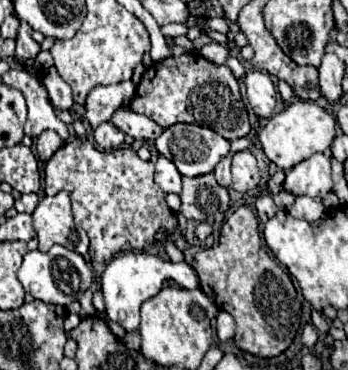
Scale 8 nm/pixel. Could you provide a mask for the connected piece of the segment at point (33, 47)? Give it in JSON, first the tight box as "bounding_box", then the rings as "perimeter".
{"bounding_box":[16,23,40,59],"perimeter":[[[20,23],[18,37],[16,37],[16,59],[36,59],[40,53],[40,45],[30,37],[32,27],[28,23]]]}

